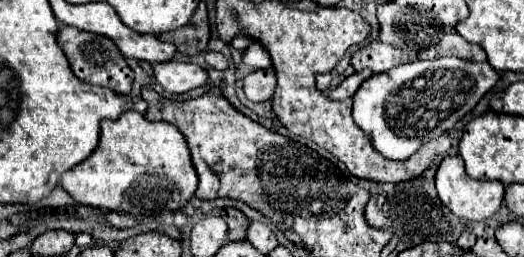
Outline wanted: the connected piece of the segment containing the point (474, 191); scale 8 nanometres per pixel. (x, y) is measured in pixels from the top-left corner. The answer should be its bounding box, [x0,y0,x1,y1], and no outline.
[436,155,504,221]

